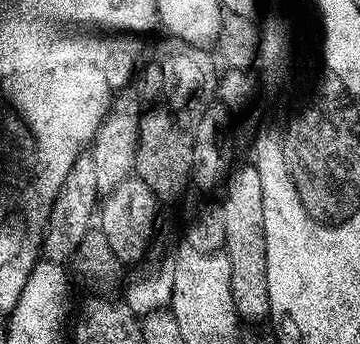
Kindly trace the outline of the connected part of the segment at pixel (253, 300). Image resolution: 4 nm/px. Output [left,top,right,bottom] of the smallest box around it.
[223,166,270,321]

